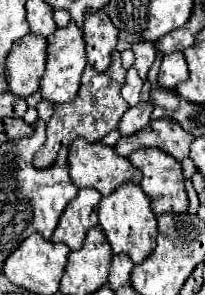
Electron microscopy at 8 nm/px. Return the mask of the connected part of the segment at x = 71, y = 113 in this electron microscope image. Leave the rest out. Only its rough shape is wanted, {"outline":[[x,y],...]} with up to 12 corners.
{"outline":[[119,52],[87,66],[77,100],[55,106],[33,164],[49,168],[61,146],[99,142],[129,104]]}

